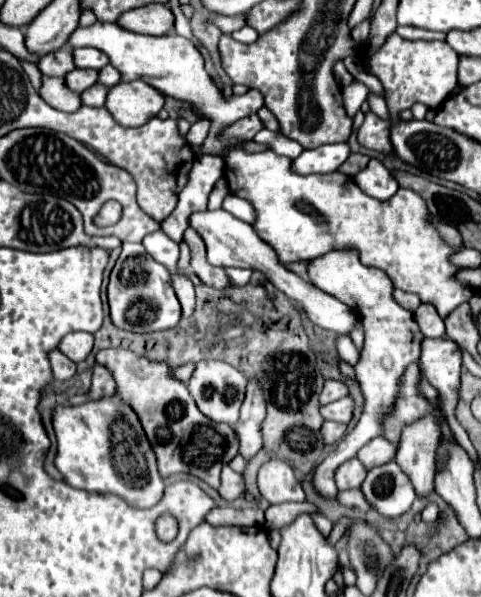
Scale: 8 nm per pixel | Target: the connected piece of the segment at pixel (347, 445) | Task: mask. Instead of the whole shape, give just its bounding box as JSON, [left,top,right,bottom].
[306,248,424,500]

